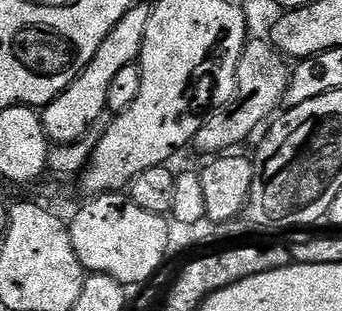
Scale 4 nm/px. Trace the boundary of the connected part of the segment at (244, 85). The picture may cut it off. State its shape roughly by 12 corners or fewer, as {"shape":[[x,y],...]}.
{"shape":[[248,41],[235,94],[193,143],[206,156],[239,145],[280,109],[288,59]]}

